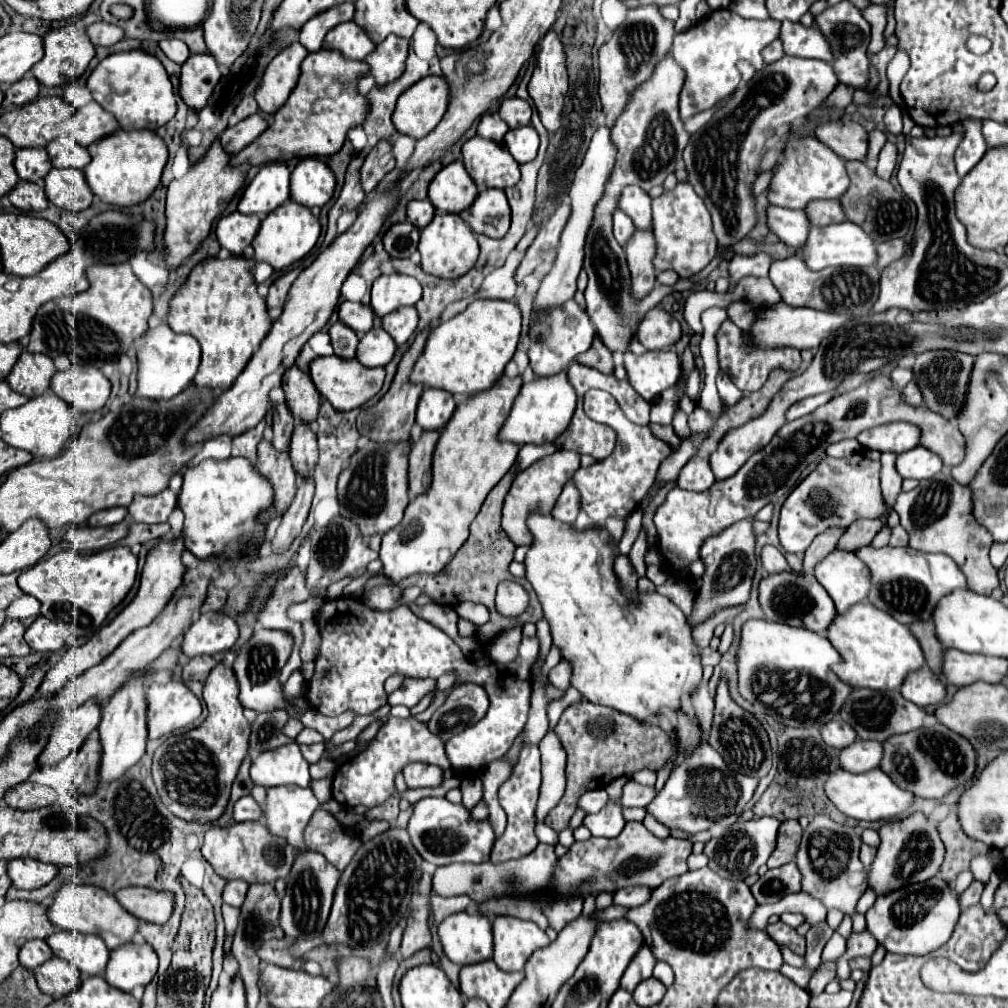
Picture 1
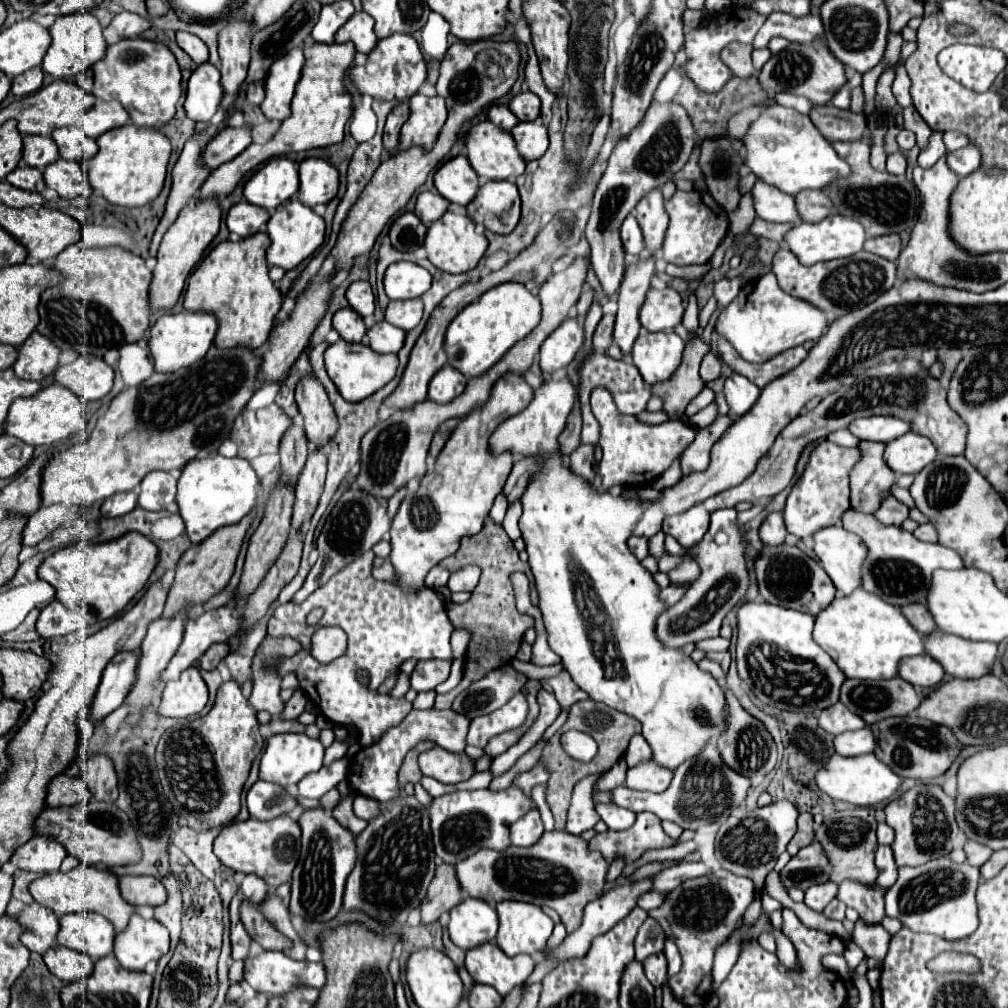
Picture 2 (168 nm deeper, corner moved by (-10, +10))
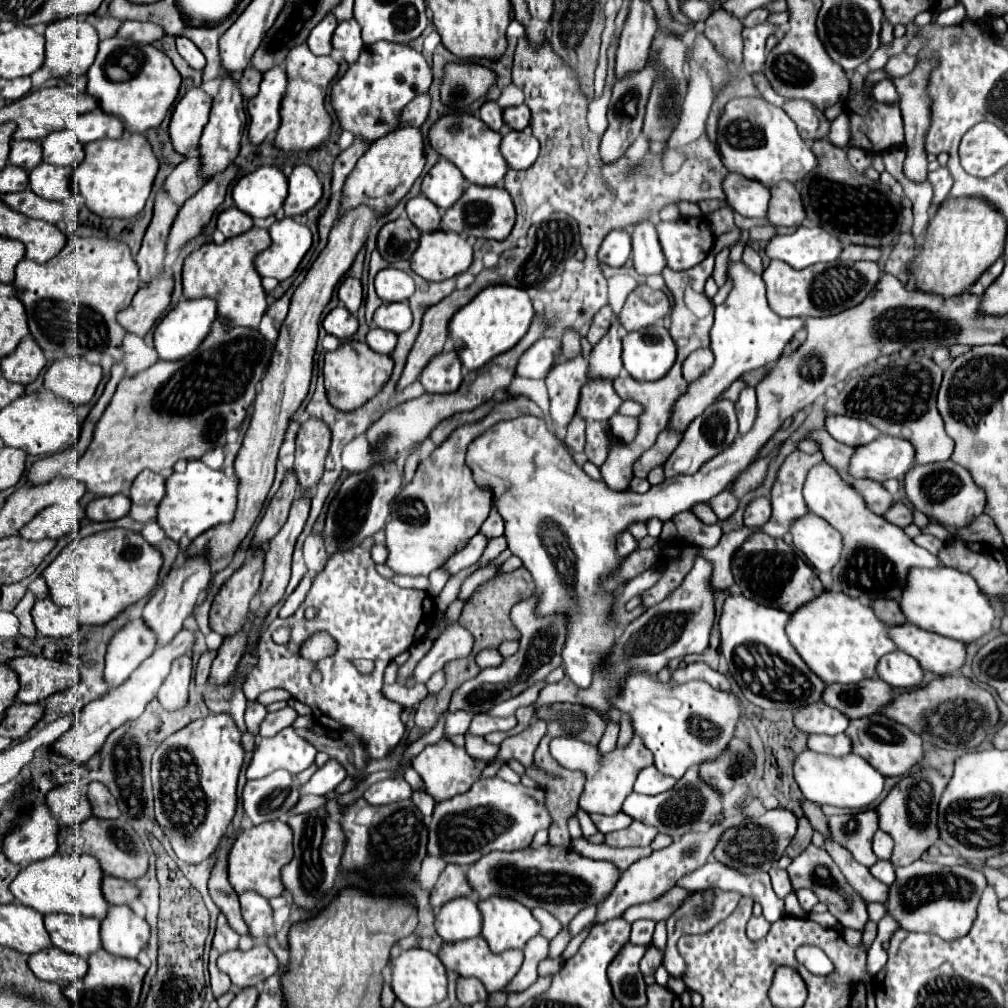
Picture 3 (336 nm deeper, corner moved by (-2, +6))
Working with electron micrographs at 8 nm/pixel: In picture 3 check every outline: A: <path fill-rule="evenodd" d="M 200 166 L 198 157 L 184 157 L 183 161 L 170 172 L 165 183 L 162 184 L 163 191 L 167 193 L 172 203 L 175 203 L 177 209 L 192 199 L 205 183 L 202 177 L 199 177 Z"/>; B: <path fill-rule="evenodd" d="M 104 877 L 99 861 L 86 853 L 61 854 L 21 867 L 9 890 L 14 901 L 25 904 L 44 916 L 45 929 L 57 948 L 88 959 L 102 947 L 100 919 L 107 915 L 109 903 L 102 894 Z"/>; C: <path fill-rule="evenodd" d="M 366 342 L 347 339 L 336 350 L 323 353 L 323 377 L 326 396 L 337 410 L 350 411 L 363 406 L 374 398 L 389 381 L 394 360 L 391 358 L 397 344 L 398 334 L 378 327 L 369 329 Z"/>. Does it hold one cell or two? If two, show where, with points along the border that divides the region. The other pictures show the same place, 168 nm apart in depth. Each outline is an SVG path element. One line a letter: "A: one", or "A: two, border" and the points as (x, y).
A: one
B: two, border (44, 916), (51, 912), (64, 912), (73, 915), (92, 916), (99, 919)
C: two, border (365, 343), (375, 351), (390, 355)

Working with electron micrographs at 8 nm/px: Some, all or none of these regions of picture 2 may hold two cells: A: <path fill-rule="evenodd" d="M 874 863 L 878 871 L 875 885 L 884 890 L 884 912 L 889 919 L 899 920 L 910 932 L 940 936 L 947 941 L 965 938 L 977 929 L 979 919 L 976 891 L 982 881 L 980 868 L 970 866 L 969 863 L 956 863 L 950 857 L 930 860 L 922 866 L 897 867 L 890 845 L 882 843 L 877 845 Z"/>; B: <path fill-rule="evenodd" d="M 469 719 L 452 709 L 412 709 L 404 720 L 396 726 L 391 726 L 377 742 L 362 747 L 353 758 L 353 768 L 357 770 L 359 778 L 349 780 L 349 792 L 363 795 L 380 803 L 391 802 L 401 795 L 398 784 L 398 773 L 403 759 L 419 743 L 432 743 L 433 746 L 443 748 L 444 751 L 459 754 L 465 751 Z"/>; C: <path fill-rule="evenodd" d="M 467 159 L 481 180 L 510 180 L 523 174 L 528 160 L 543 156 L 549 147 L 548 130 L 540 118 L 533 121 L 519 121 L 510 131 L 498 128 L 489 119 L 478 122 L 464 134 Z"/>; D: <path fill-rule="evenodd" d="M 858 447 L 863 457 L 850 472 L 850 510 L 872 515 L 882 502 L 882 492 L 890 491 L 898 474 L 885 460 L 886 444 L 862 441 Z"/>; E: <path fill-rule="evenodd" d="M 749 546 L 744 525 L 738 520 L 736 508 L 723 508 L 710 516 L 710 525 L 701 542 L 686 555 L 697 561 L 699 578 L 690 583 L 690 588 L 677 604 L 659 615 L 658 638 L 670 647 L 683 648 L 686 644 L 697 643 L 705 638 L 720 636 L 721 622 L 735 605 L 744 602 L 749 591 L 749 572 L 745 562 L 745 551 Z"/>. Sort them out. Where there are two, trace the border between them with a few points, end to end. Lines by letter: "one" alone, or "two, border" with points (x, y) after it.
A: two, border (898, 867), (896, 879), (884, 891)
B: one
C: two, border (510, 131), (509, 133), (514, 140), (516, 149), (526, 161)
D: one
E: one

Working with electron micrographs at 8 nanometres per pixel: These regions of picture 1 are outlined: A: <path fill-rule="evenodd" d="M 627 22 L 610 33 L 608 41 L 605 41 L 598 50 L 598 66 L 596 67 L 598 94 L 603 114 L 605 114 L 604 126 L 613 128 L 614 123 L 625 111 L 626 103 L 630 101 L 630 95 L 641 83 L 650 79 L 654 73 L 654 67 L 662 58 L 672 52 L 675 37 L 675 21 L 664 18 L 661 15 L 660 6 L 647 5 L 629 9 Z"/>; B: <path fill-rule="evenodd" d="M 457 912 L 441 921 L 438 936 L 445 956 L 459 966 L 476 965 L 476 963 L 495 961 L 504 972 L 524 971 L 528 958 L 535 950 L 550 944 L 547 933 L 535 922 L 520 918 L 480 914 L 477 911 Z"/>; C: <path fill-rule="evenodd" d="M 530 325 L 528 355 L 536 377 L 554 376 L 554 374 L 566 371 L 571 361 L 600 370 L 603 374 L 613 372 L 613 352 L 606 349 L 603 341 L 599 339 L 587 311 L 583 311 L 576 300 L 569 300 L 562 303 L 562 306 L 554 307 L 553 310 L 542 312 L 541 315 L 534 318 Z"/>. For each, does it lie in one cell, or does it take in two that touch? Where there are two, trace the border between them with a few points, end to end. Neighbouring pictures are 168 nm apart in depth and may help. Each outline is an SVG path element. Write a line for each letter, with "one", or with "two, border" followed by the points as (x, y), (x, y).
A: one
B: two, border (491, 918), (493, 938), (492, 958)
C: two, border (596, 333), (588, 348), (579, 353), (574, 358), (575, 360)

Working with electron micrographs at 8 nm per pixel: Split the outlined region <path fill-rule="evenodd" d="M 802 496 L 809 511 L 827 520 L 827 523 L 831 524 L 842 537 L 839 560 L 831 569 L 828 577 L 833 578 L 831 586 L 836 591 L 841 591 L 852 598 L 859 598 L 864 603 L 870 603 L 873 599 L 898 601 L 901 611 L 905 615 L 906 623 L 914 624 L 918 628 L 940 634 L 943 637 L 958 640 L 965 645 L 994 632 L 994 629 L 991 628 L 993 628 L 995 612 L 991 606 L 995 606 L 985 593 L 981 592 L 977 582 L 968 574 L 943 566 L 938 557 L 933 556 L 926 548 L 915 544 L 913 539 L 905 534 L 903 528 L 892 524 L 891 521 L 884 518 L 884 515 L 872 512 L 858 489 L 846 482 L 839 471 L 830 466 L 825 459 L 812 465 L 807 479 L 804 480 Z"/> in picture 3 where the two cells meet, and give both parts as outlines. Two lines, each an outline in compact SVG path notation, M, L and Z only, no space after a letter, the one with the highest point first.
M825 459L812 465L804 480L802 496L809 511L827 520L842 537L839 560L828 578L833 578L831 586L846 596L859 598L864 603L870 603L873 599L900 601L911 568L931 569L940 564L938 557L915 544L903 528L892 524L884 515L872 512L858 489L846 482Z
M941 563L931 569L911 568L907 573L898 604L905 615L906 623L958 640L965 645L994 632L994 629L991 629L995 620L995 612L991 608L995 607L993 602L981 592L971 576Z

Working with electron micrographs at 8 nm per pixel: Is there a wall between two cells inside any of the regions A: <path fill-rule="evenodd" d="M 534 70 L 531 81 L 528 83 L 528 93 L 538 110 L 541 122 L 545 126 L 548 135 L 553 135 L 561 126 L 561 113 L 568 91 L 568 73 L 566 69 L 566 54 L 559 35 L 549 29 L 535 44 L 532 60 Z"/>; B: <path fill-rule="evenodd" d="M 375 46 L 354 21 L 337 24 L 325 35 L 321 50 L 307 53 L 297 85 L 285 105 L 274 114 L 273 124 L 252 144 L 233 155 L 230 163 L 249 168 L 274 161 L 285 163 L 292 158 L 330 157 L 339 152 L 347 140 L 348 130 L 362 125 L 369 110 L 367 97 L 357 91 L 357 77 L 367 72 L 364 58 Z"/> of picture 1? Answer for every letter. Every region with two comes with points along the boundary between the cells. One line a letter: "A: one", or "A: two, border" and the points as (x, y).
A: one
B: two, border (322, 49), (338, 49), (350, 59), (363, 61)

